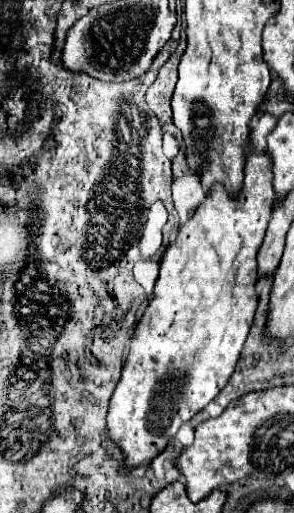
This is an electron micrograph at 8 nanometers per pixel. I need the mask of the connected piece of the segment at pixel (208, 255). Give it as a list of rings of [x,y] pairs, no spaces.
[[[249,153],[245,163],[245,181],[239,197],[229,197],[221,185],[215,185],[195,215],[179,227],[177,239],[167,247],[161,259],[159,279],[155,283],[153,301],[145,309],[135,337],[131,339],[127,365],[123,367],[117,389],[111,397],[107,431],[111,441],[123,453],[121,471],[147,467],[169,445],[183,423],[203,411],[227,385],[241,347],[247,339],[253,313],[257,309],[255,279],[257,251],[261,247],[267,223],[273,211],[273,183],[269,157]]]

